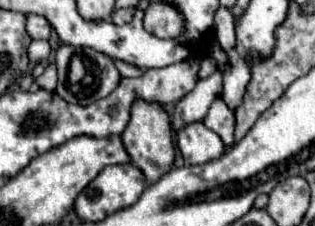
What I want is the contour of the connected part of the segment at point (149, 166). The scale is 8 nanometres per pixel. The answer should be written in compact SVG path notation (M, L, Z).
M136 99L136 103L132 105L132 111L130 111L130 121L122 133L122 143L124 143L132 163L138 169L142 169L142 173L146 175L148 185L158 181L166 171L172 169L174 135L172 135L172 127L170 127L170 117L164 111L164 107L160 107L160 103L148 103L144 99Z

